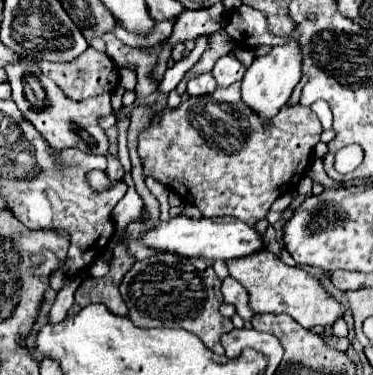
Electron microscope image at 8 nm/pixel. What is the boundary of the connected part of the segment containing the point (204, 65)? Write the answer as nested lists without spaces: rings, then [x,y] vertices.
[[[218,30],[218,32],[214,32],[212,36],[210,36],[210,46],[208,46],[208,50],[202,54],[202,58],[184,74],[184,78],[180,80],[180,84],[176,86],[176,92],[178,94],[184,94],[184,90],[186,90],[186,80],[188,78],[192,78],[192,76],[198,76],[198,74],[202,74],[202,72],[210,72],[212,70],[212,66],[214,66],[214,62],[220,58],[220,56],[224,56],[224,54],[228,54],[236,44],[232,44],[232,42],[228,42],[228,34],[224,32],[224,30]]]

